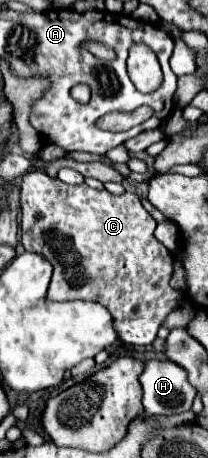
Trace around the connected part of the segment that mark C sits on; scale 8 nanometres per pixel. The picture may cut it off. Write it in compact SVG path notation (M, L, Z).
M29 170L21 178L21 242L27 252L37 252L53 264L49 298L53 300L91 300L103 304L115 322L115 330L125 344L153 344L157 330L181 300L179 290L171 288L173 254L153 236L157 222L141 206L133 192L113 196L87 184L71 186L47 176L43 170Z

